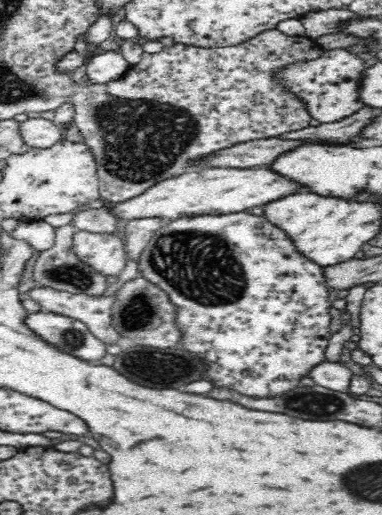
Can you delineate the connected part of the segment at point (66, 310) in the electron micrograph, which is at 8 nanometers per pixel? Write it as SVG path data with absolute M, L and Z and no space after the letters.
M35 287L26 296L37 301L44 311L82 321L91 335L105 345L117 345L121 341L122 336L111 323L113 303L117 301L116 294L74 294L48 287Z

